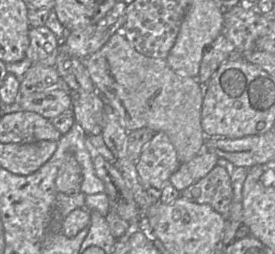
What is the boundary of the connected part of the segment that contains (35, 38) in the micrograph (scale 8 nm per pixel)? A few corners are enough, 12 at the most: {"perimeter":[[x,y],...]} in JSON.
{"perimeter":[[46,26],[31,27],[26,57],[55,66],[59,46]]}

